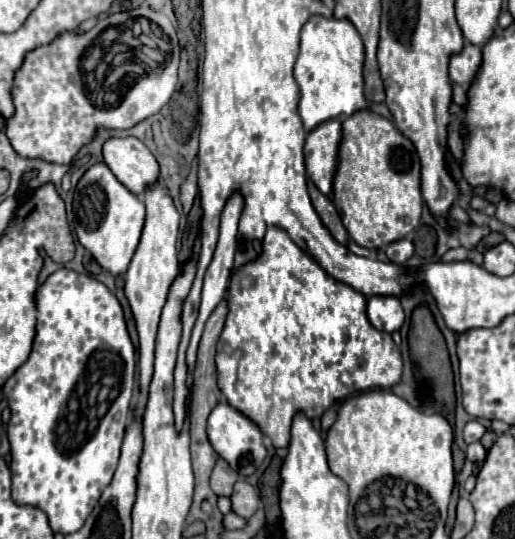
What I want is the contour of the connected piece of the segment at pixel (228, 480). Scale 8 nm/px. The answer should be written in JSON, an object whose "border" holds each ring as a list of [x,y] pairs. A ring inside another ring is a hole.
{"border":[[[218,459],[212,477],[210,477],[210,487],[218,497],[230,497],[232,495],[232,487],[238,481],[238,473],[234,469],[230,469],[230,465],[224,459]]]}

